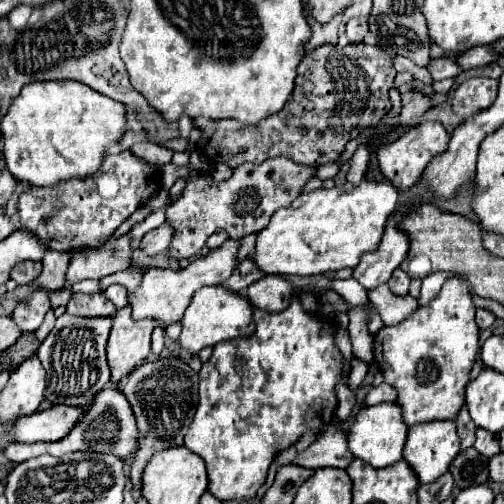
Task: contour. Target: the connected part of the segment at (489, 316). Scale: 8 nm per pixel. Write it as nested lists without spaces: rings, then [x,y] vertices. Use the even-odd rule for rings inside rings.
[[[478,308],[478,310],[476,310],[476,324],[478,324],[478,328],[480,328],[480,330],[490,328],[490,326],[494,324],[494,320],[496,320],[496,316],[494,316],[492,312],[482,310],[482,308]]]

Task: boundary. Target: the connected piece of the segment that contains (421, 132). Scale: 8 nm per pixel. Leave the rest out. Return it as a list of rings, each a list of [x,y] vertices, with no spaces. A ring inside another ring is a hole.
[[[424,122],[416,128],[410,128],[396,142],[392,142],[388,146],[380,146],[376,156],[378,156],[378,162],[380,162],[382,174],[392,182],[392,186],[396,190],[408,190],[408,188],[412,188],[414,184],[420,182],[430,160],[434,156],[446,152],[446,148],[448,148],[448,132],[444,130],[444,126],[438,124],[438,122]]]

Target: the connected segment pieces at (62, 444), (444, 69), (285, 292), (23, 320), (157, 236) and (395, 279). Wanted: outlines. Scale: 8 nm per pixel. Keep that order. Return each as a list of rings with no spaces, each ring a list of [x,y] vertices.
[[[108,384],[98,396],[96,402],[90,406],[88,414],[72,428],[72,432],[58,440],[58,442],[36,442],[36,444],[20,444],[20,442],[12,442],[4,448],[4,456],[18,464],[24,462],[28,458],[40,456],[40,454],[50,454],[50,456],[64,456],[70,452],[78,452],[78,450],[90,450],[90,452],[110,452],[116,454],[118,458],[128,458],[136,452],[136,418],[132,414],[132,408],[128,406],[128,400],[124,398],[122,392],[116,390],[114,384]]]
[[[438,58],[438,60],[430,60],[428,70],[432,72],[434,80],[444,80],[444,78],[454,78],[458,74],[462,74],[464,70],[458,66],[458,62],[454,58]]]
[[[262,278],[248,290],[248,300],[252,306],[266,312],[280,312],[290,306],[294,298],[294,288],[284,278]]]
[[[34,290],[26,300],[22,300],[14,312],[12,320],[22,332],[36,332],[44,320],[44,314],[50,310],[50,300],[44,290]]]
[[[164,222],[160,228],[148,232],[142,242],[140,242],[140,250],[144,250],[146,254],[154,256],[154,254],[160,254],[160,252],[166,252],[170,248],[170,240],[174,236],[174,228]]]
[[[400,268],[394,270],[392,278],[388,280],[388,286],[390,290],[396,294],[396,296],[406,296],[408,294],[408,284],[410,284],[410,278],[406,272],[402,272]]]

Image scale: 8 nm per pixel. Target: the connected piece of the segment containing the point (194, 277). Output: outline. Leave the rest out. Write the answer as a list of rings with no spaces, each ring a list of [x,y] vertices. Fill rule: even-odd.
[[[226,240],[220,248],[212,250],[210,254],[202,256],[202,258],[196,258],[194,262],[190,262],[188,268],[184,270],[162,270],[162,268],[150,268],[144,278],[142,278],[142,284],[134,290],[134,292],[128,292],[128,304],[132,306],[132,318],[134,320],[146,320],[146,318],[152,318],[156,320],[162,328],[170,326],[172,322],[178,322],[182,320],[184,316],[184,310],[188,308],[192,296],[196,290],[200,290],[202,286],[214,286],[214,284],[220,284],[224,282],[234,266],[236,266],[236,250],[238,250],[238,244],[240,240],[232,242],[232,240]]]

